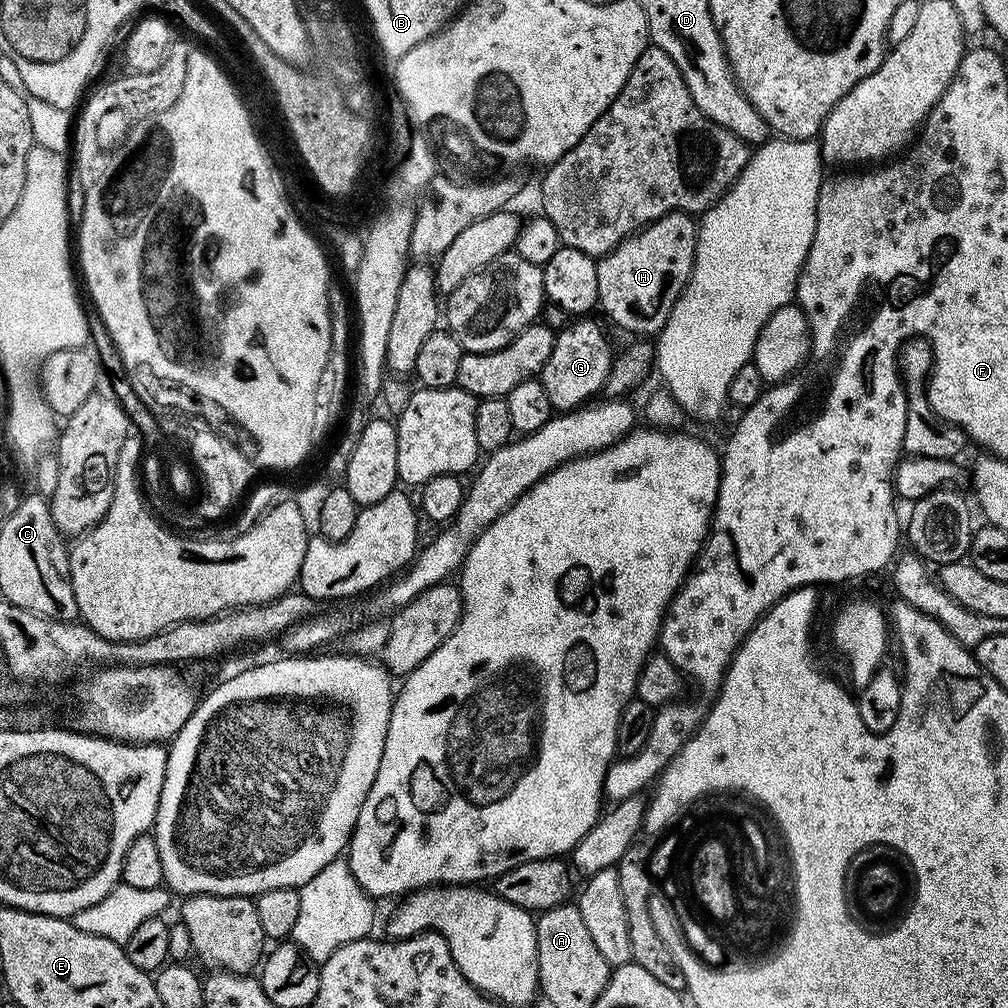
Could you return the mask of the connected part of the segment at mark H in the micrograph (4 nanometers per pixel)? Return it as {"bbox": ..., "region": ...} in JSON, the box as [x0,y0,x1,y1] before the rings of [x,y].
{"bbox":[599,212,697,338],"region":[[[671,212],[599,257],[599,311],[604,311],[618,327],[633,332],[633,337],[652,338],[660,333],[692,273],[697,231],[697,221],[689,213]]]}

